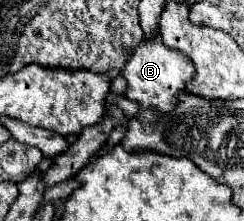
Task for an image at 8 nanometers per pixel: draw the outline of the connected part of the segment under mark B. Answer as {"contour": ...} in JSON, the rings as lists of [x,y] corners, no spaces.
{"contour":[[[146,40],[146,42],[140,42],[128,54],[126,64],[120,74],[128,82],[126,98],[138,102],[144,108],[158,108],[160,112],[170,112],[170,110],[174,110],[176,94],[184,90],[184,84],[188,80],[192,80],[194,66],[184,52],[170,48],[160,40]]]}

